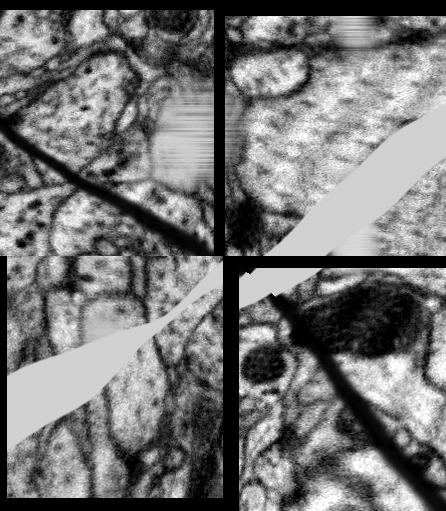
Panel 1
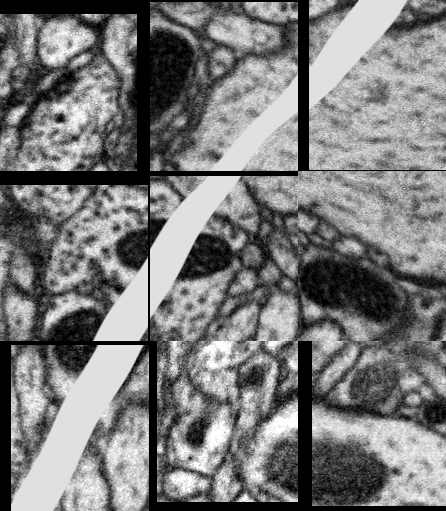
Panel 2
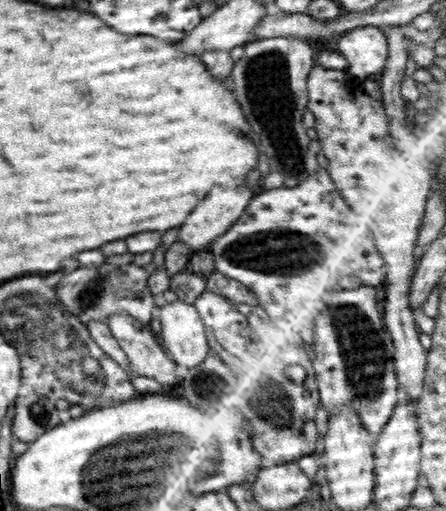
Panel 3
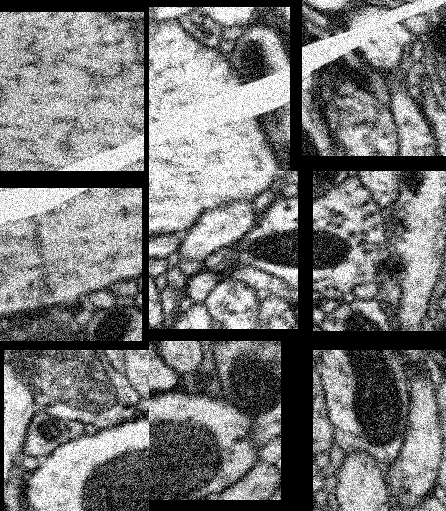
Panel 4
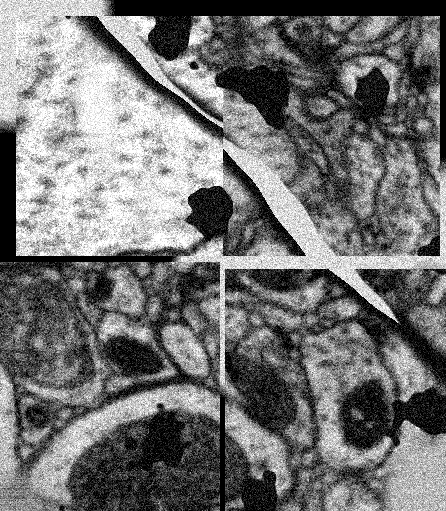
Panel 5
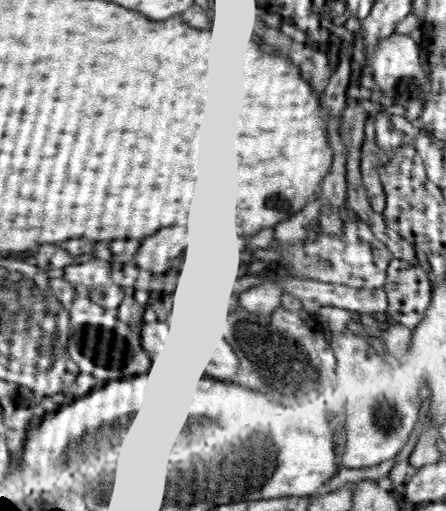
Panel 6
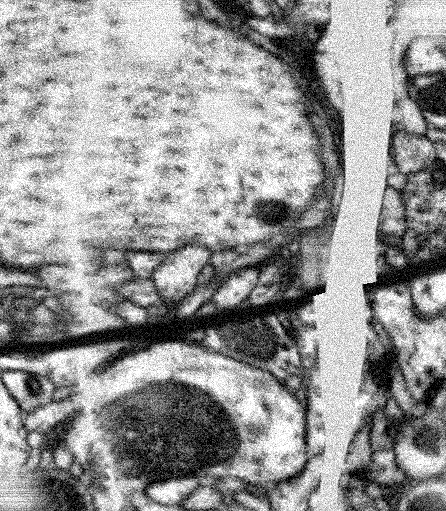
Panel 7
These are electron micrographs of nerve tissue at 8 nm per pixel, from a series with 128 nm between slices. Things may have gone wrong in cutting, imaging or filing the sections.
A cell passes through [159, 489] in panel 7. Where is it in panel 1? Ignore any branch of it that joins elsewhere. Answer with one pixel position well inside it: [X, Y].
[250, 501]

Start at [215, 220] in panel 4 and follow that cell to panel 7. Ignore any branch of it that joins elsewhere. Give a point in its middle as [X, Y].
[180, 276]

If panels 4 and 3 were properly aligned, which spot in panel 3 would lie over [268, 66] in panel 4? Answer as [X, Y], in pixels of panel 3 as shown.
[282, 82]

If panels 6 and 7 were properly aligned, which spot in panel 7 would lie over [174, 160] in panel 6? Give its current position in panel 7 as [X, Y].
[192, 165]

